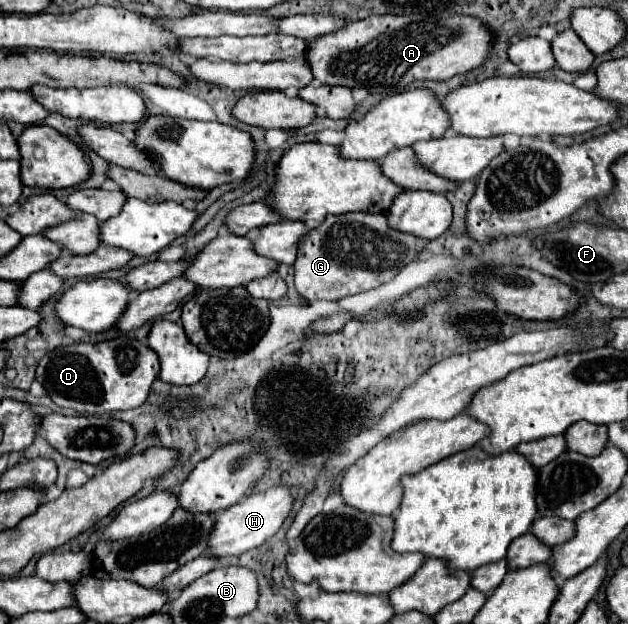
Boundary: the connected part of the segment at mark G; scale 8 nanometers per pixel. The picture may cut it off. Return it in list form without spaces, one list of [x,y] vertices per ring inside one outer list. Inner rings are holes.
[[[343,213],[329,215],[325,221],[299,239],[295,259],[295,289],[307,299],[337,301],[347,295],[363,293],[391,281],[399,269],[417,259],[415,237],[397,233],[385,225],[383,215]]]

